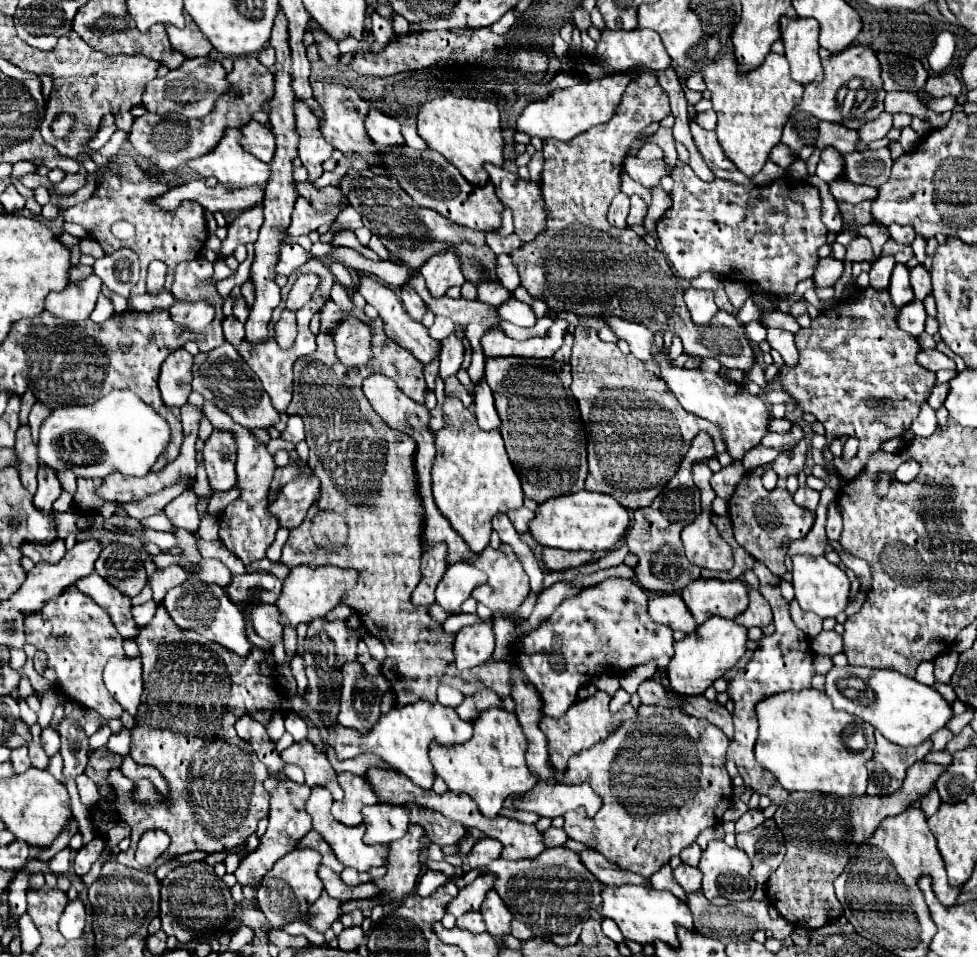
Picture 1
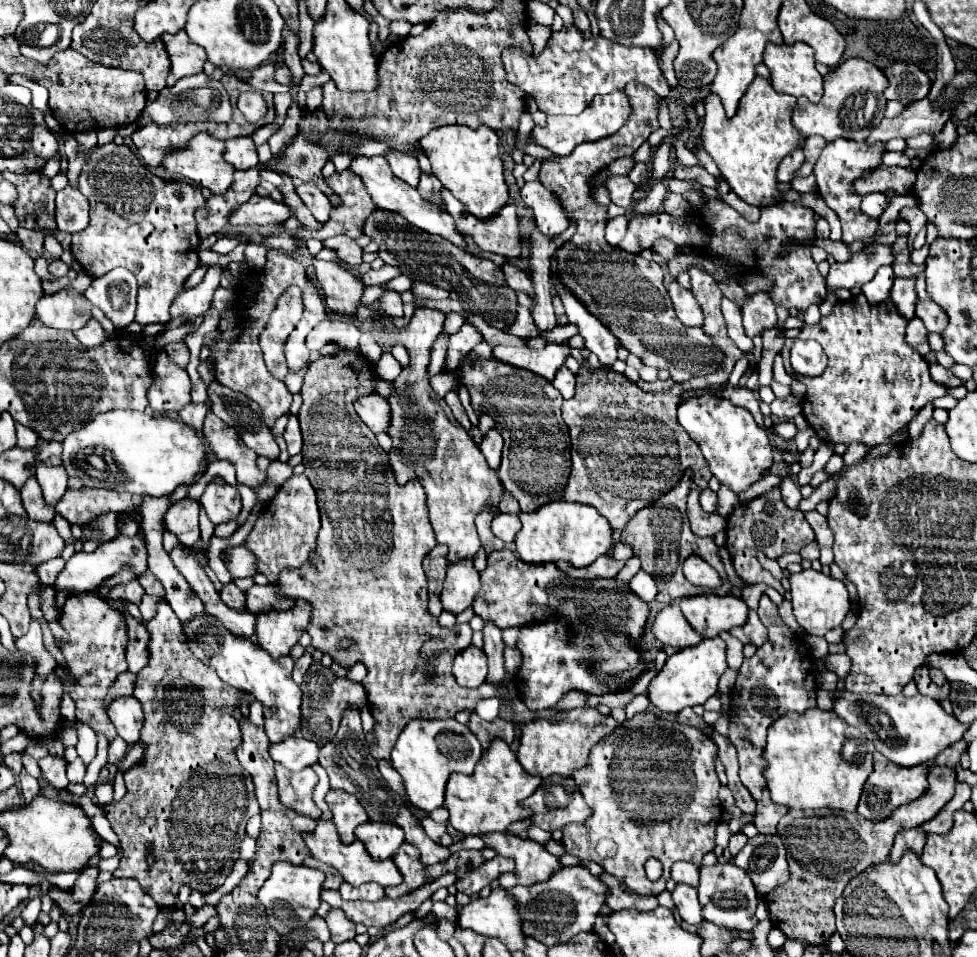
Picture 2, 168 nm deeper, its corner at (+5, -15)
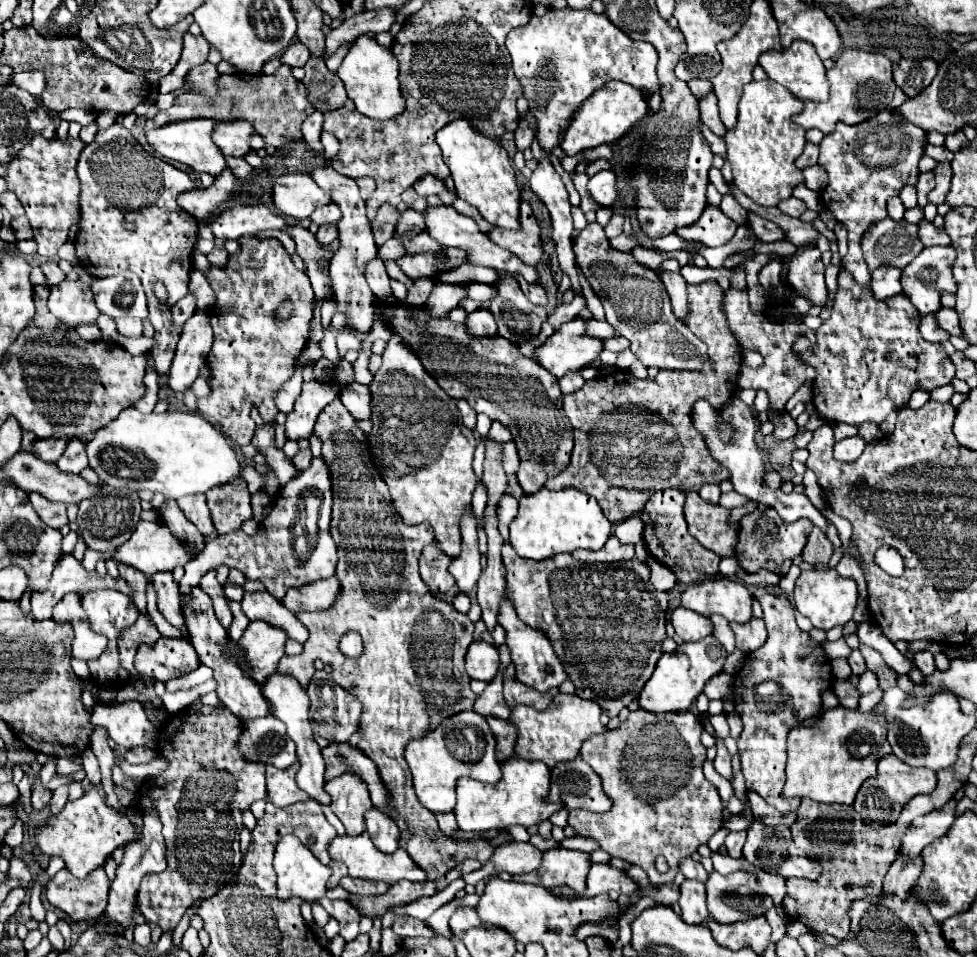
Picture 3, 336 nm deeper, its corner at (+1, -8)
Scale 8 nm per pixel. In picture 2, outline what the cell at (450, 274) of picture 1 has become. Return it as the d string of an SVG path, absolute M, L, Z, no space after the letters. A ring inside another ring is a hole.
M416 308L416 314L408 322L408 326L388 334L386 346L404 346L410 356L410 364L404 366L402 374L394 380L394 392L388 398L388 404L392 408L388 436L396 444L394 450L388 452L388 456L390 470L394 472L400 486L412 480L412 476L420 478L420 484L426 492L428 518L434 528L436 540L448 546L448 562L456 562L462 558L474 558L474 554L478 552L480 540L476 534L474 518L484 504L500 504L502 486L498 476L488 468L480 448L456 422L444 398L436 396L430 386L430 350L436 336L442 332L444 320L446 316L438 310Z

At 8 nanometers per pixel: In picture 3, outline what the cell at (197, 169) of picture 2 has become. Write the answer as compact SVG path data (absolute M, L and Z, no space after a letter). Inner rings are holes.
M190 119L190 121L178 121L178 123L170 123L164 125L160 129L154 129L146 135L148 143L154 147L156 153L160 153L166 159L178 161L188 165L190 169L198 171L198 173L208 173L212 177L220 177L220 173L228 167L224 155L220 153L220 149L216 149L214 141L212 141L212 129L216 127L214 119Z

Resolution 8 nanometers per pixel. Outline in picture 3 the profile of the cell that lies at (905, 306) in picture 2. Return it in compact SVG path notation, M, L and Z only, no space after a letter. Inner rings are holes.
M952 247L922 249L920 257L902 271L904 295L922 315L940 309L940 291L956 291L956 283L950 273L954 257L956 253Z

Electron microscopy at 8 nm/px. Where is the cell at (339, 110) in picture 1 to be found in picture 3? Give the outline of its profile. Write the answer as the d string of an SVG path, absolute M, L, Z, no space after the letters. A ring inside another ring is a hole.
M426 205L424 211L420 211L424 223L426 223L426 231L428 235L438 241L442 247L458 247L462 251L468 253L468 259L470 259L470 265L482 265L482 267L492 267L492 269L500 269L500 271L508 271L512 275L522 275L528 283L538 283L538 273L534 267L530 265L524 265L514 253L508 253L506 249L494 245L478 227L476 223L470 219L470 217L462 217L460 213L456 213L452 207L446 207L446 205L438 205L438 207L432 207L432 205Z

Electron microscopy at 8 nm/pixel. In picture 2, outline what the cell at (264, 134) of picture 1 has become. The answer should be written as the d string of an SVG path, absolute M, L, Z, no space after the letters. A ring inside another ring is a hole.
M250 136L236 138L236 140L226 140L226 150L224 150L224 160L232 164L236 170L248 170L258 164L258 154L256 154L256 144L252 142Z

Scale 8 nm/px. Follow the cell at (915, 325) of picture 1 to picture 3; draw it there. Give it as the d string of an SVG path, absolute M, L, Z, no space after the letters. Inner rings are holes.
M932 315L928 317L922 317L920 319L920 333L926 341L932 343L942 343L949 340L950 335L946 331L942 330L936 321L932 319Z

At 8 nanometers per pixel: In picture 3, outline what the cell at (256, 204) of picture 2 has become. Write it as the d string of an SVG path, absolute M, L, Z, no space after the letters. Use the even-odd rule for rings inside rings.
M288 173L274 179L272 205L284 217L302 221L312 215L312 209L326 203L332 203L330 193L322 191L306 173Z

